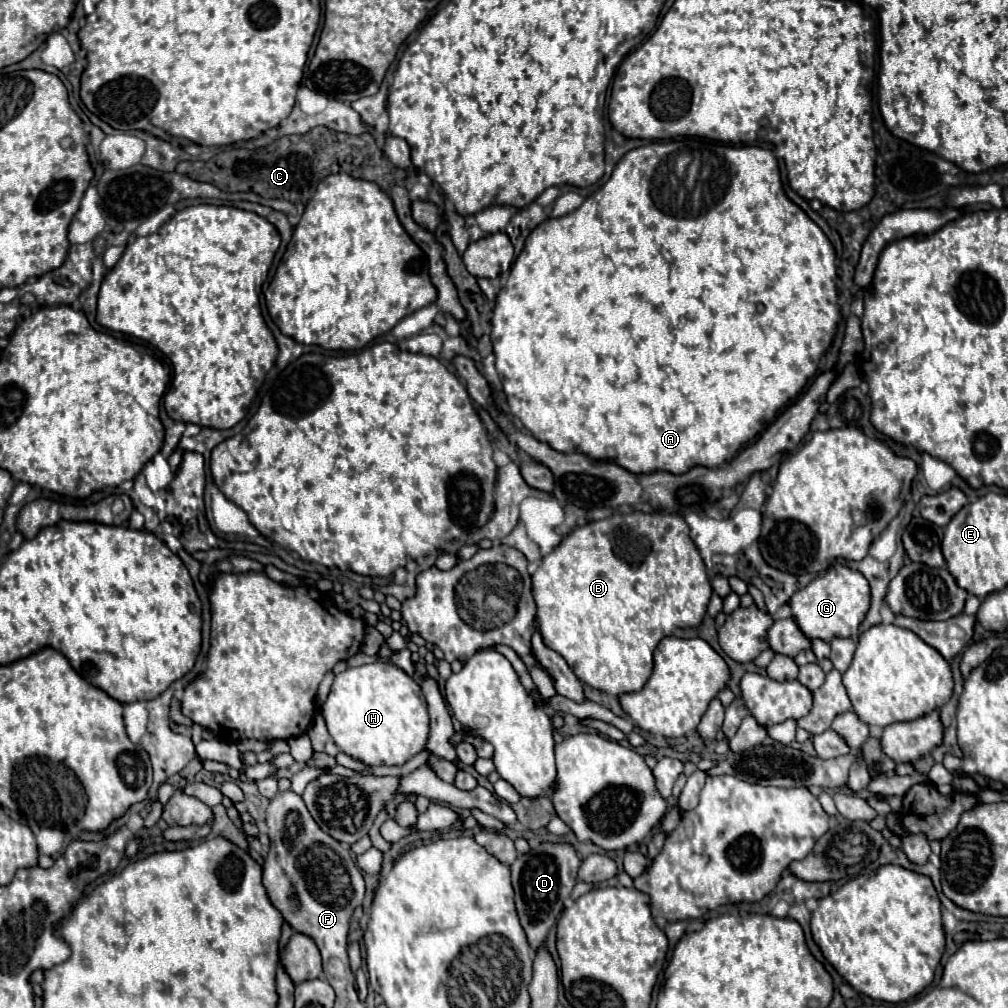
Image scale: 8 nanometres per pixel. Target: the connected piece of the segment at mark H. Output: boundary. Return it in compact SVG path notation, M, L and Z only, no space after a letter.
M375 661L335 675L321 713L335 745L367 767L403 765L427 743L429 715L423 691L413 677L389 661Z

